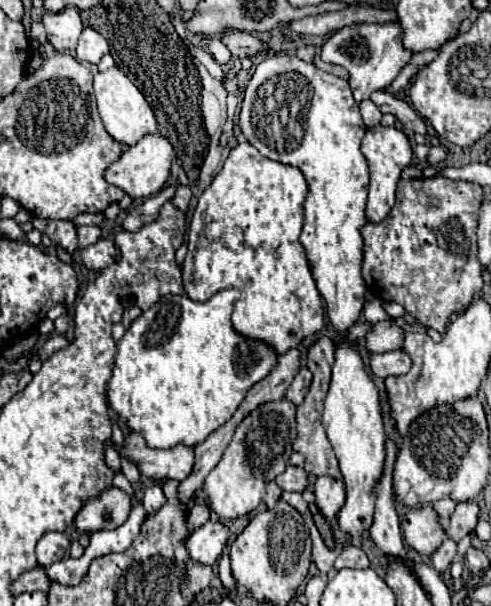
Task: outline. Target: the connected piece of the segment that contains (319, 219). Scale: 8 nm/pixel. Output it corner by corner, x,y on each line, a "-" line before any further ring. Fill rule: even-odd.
272,54
262,60
244,92
242,110
238,126
246,140
266,158
296,166
304,172
308,180
308,198
304,202
304,230
300,236
302,246
306,248
308,260
312,264
316,286
326,300
328,318
336,332
346,332
360,316
364,308
366,284
362,280
362,236
360,228
368,222
364,216
366,194
368,194
368,164
360,152
360,142
364,138
366,126
362,122
358,104
352,96
350,84
338,76
322,72
314,64
308,64
290,54
-
282,114
288,114
288,120
282,122

